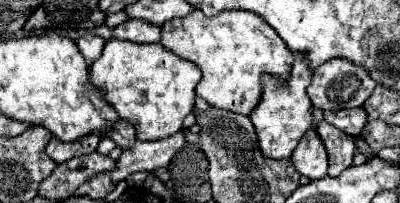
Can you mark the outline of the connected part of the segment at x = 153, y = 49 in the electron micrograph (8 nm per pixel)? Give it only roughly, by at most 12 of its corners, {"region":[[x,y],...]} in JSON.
{"region":[[108,40],[90,72],[138,140],[178,132],[196,64]]}

